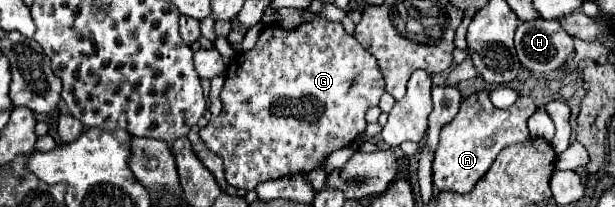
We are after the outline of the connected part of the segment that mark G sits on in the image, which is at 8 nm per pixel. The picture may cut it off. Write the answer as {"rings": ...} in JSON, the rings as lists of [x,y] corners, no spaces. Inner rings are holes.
{"rings":[[[317,17],[293,31],[285,31],[275,22],[261,31],[259,41],[251,51],[235,55],[233,75],[225,75],[221,91],[223,111],[201,129],[201,139],[225,161],[227,183],[231,187],[253,191],[263,181],[301,173],[301,169],[313,171],[323,157],[351,145],[365,131],[367,109],[375,107],[383,93],[383,75],[377,59],[361,49],[355,37],[345,33],[341,23]]]}

